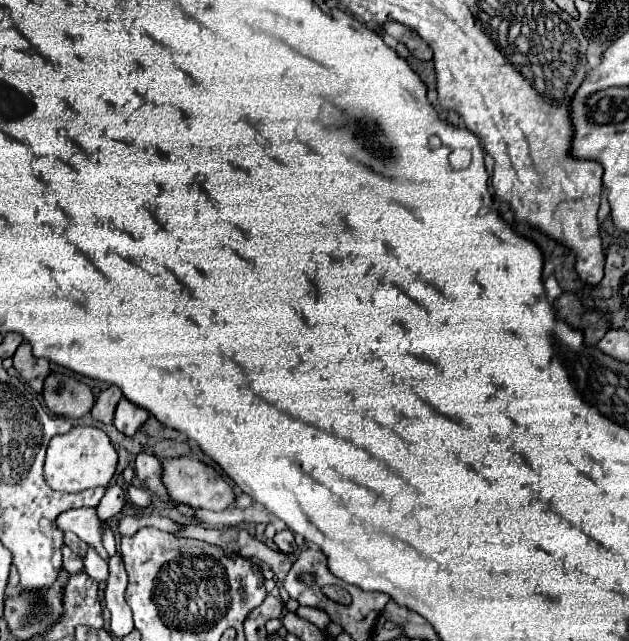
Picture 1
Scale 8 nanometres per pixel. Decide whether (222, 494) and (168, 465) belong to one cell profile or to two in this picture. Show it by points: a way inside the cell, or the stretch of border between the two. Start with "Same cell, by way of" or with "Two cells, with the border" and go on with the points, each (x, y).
Same cell, by way of (180, 479)

